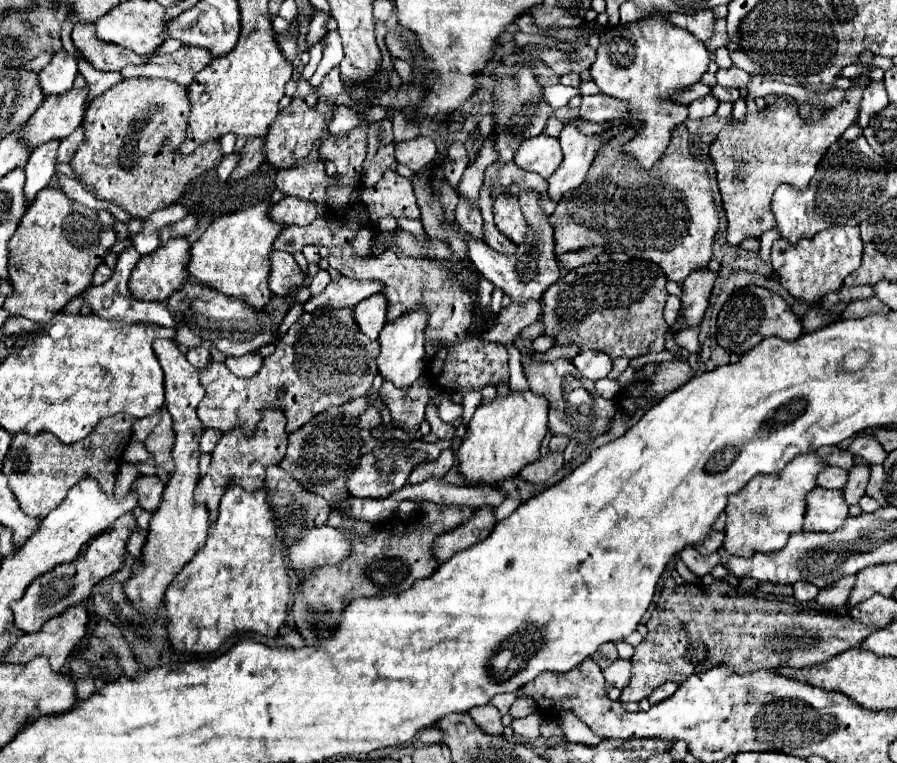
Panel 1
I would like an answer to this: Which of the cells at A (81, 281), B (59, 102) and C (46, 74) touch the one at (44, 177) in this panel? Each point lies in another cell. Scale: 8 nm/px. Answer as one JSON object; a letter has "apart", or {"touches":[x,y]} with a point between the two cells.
{"A":{"touches":[37,194]},"B":{"touches":[44,143]},"C":"apart"}

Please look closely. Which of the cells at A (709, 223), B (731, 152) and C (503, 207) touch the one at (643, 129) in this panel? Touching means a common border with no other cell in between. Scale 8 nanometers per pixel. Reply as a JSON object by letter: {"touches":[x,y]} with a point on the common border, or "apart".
{"A":{"touches":[658,160]},"B":"apart","C":"apart"}

